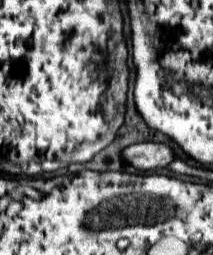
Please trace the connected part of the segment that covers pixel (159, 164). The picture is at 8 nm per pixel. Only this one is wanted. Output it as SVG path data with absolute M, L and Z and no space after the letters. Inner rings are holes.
M136 143L122 151L122 159L136 171L156 171L164 169L174 159L174 153L164 143Z

